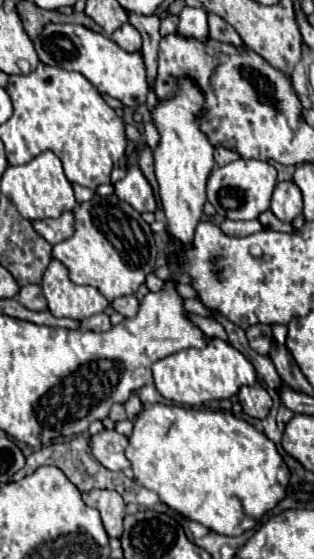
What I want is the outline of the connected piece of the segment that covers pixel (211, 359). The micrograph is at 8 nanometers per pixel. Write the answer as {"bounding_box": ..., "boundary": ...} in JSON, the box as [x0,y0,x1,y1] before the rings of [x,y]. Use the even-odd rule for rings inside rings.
{"bounding_box":[153,339,257,405],"boundary":[[[211,339],[205,349],[185,349],[153,363],[153,379],[157,391],[175,403],[201,405],[213,399],[229,399],[239,393],[243,386],[257,383],[255,367],[249,359],[239,353],[231,343],[221,339]]]}

